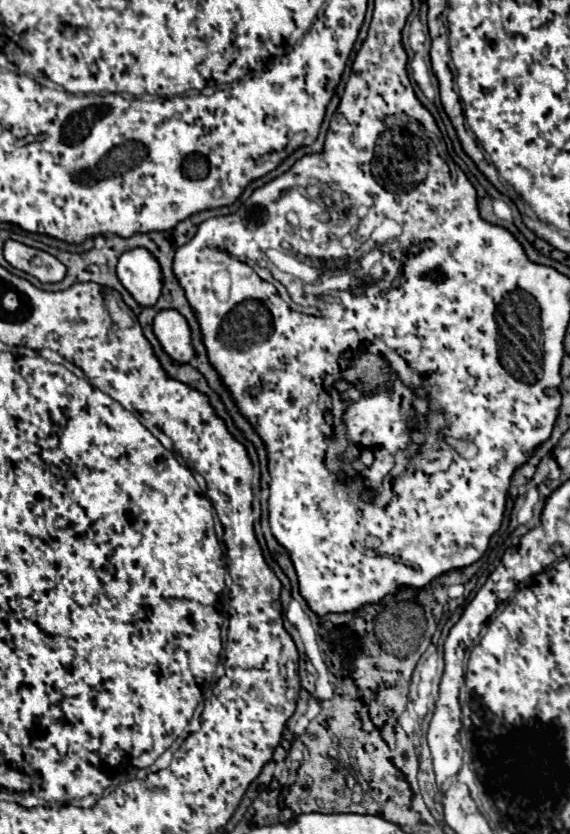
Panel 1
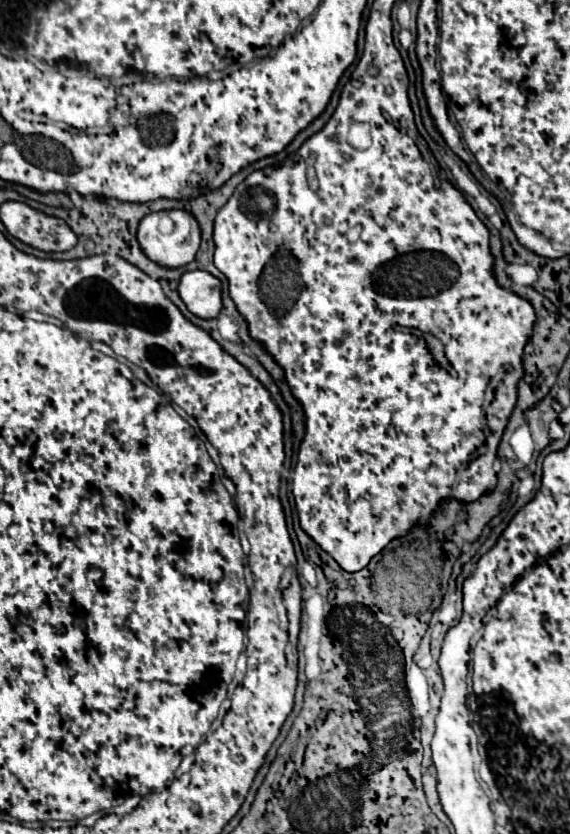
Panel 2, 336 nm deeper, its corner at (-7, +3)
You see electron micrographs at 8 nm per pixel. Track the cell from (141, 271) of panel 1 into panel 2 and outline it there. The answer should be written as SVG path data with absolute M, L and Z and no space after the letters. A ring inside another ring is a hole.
M167 210L167 212L155 212L155 214L145 216L137 228L137 240L139 240L139 246L143 248L143 254L151 262L155 262L163 268L175 270L175 268L189 264L195 258L195 254L199 250L201 232L199 232L199 224L195 222L195 218L189 212Z

